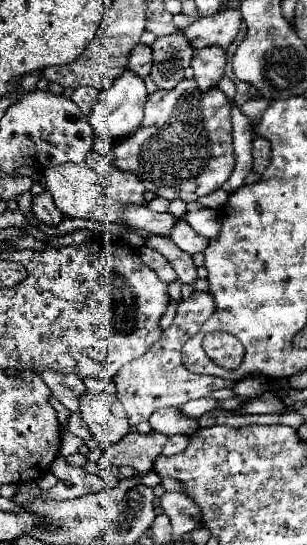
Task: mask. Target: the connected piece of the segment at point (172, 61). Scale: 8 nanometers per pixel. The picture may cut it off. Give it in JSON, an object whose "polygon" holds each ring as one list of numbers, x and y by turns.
{"polygon":[[177,31,167,37,157,37,151,45,153,49,153,69,151,77,159,89,173,89,181,79,183,71,189,67,193,57,193,47,187,37]]}

